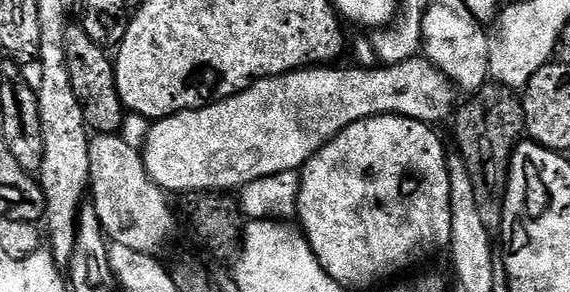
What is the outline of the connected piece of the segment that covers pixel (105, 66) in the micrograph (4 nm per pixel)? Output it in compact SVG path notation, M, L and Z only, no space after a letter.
M70 23L63 35L66 47L67 70L70 71L71 86L82 108L83 121L95 134L117 134L124 124L126 110L121 103L116 85L116 70L113 60L100 45L94 43L78 23Z

